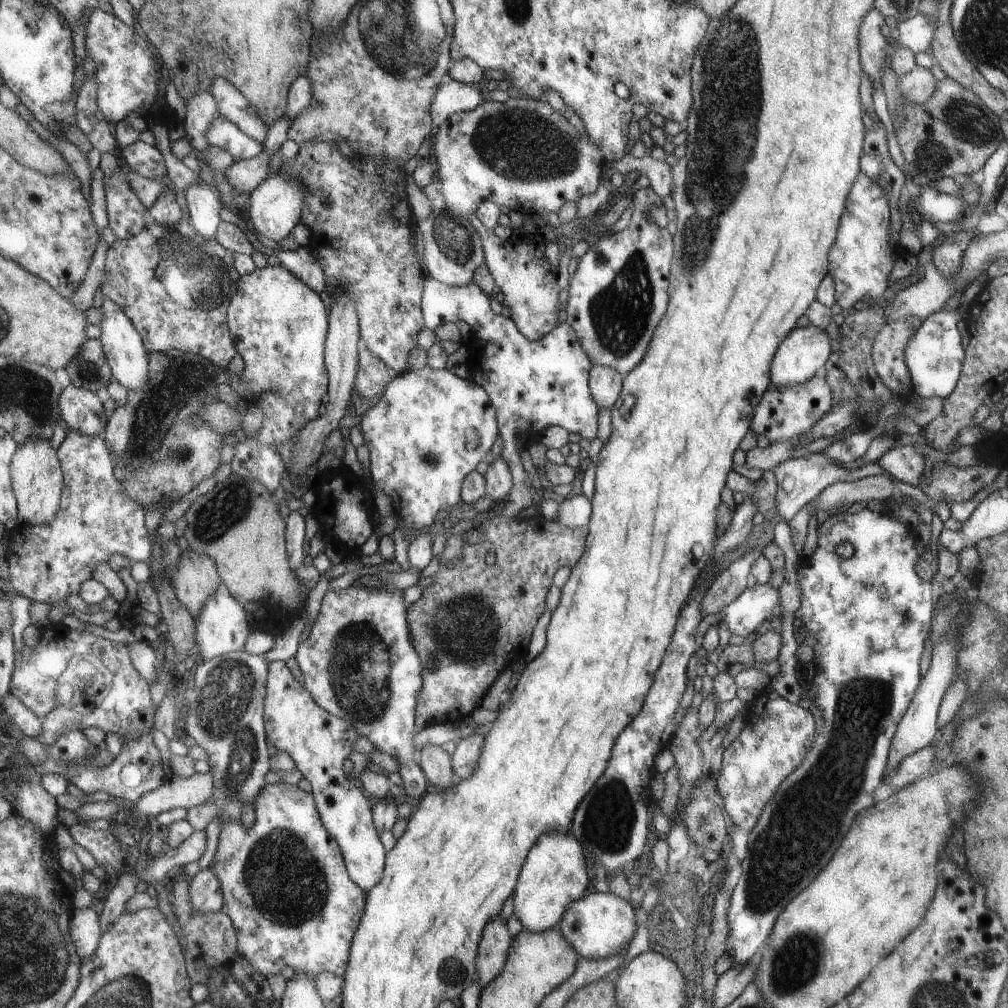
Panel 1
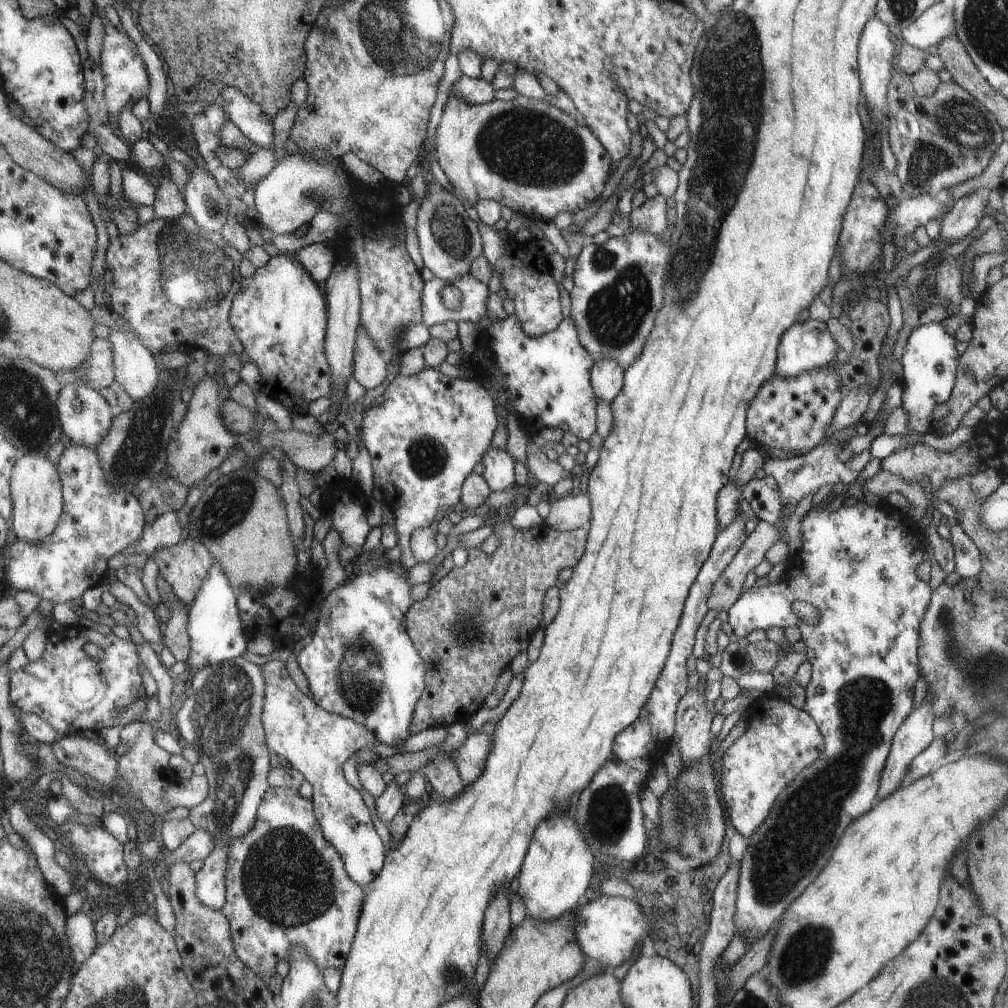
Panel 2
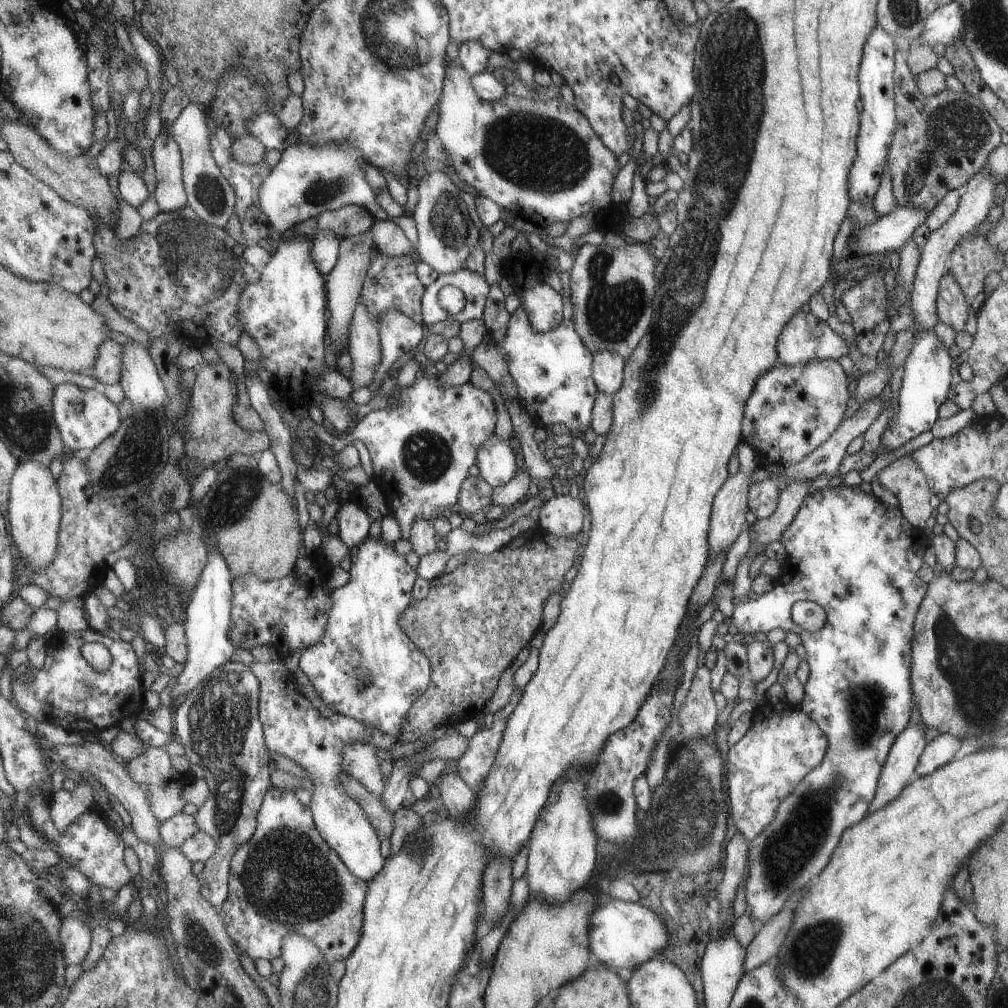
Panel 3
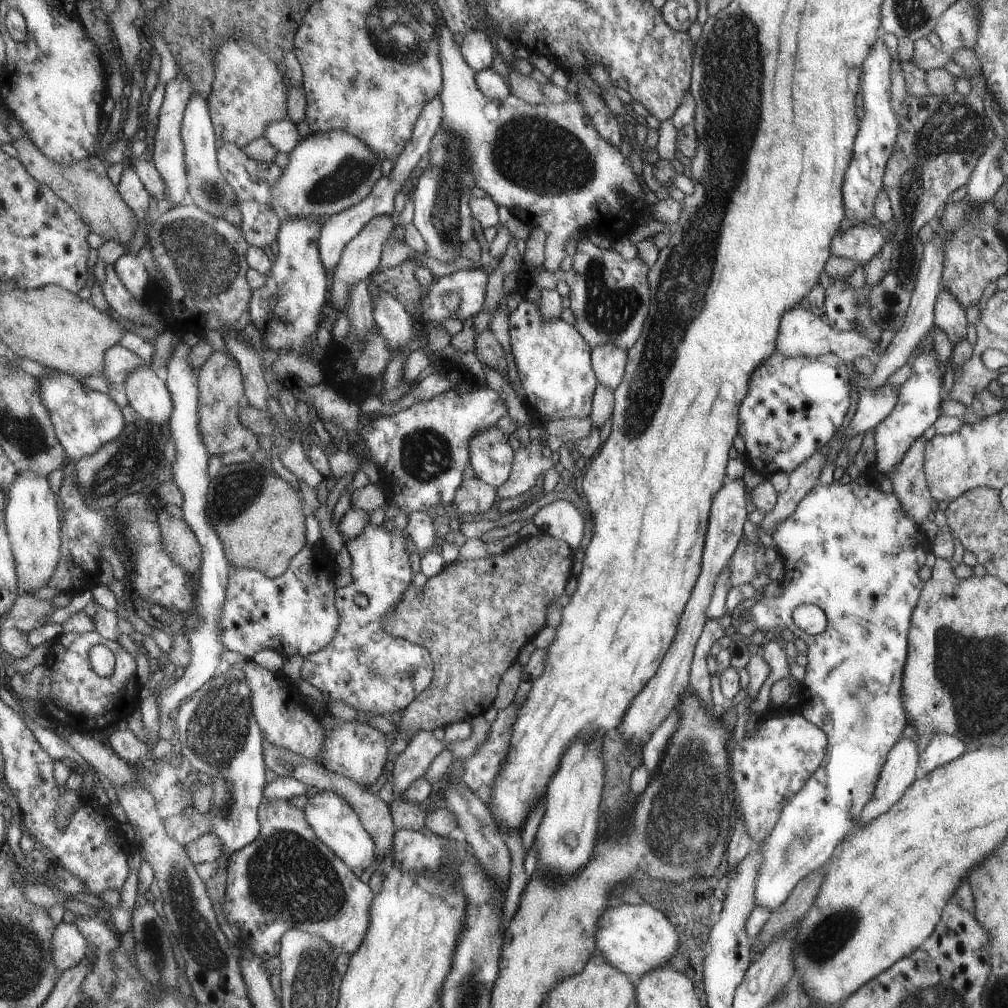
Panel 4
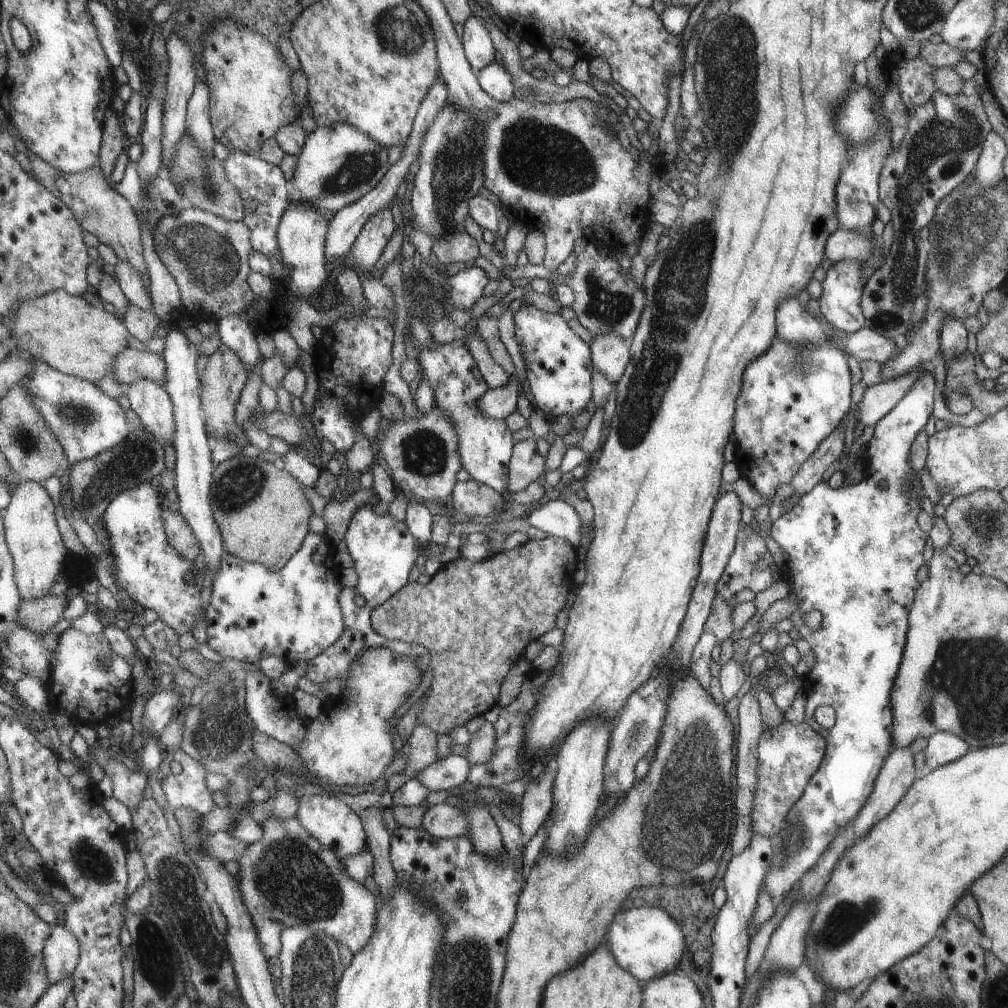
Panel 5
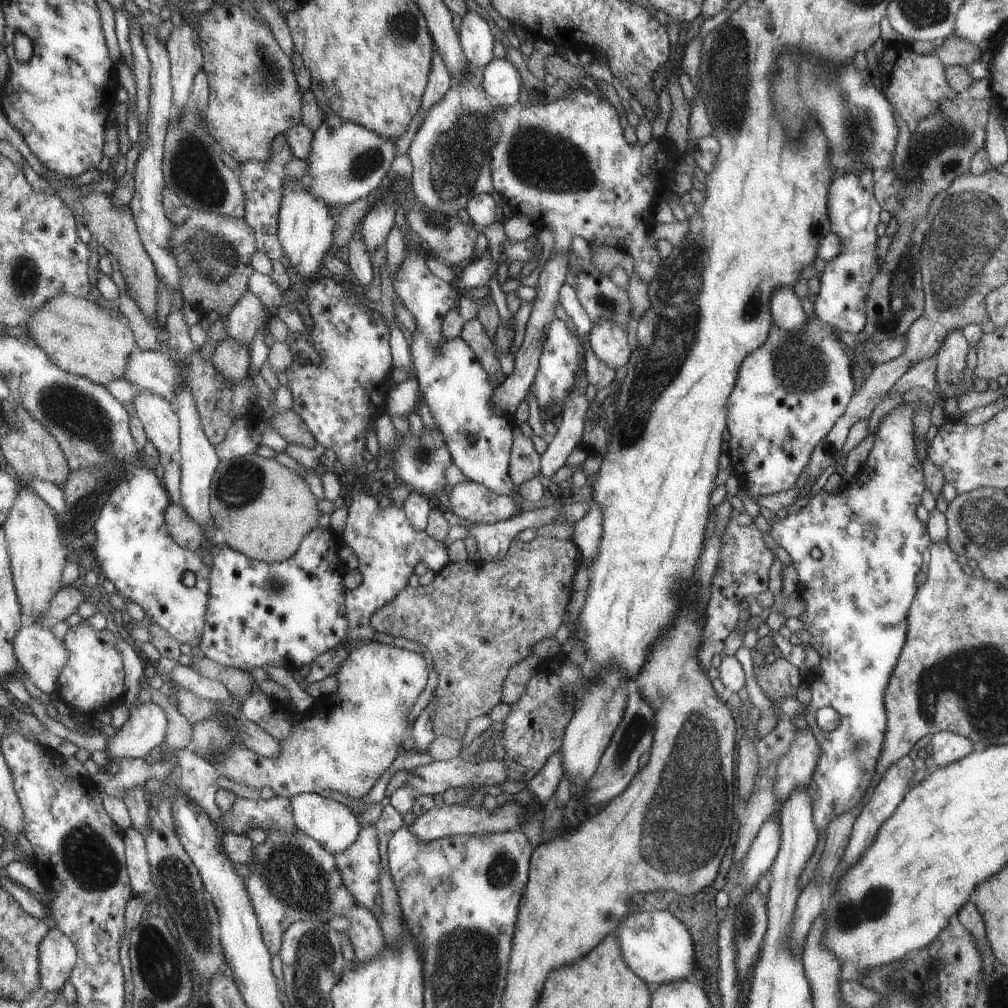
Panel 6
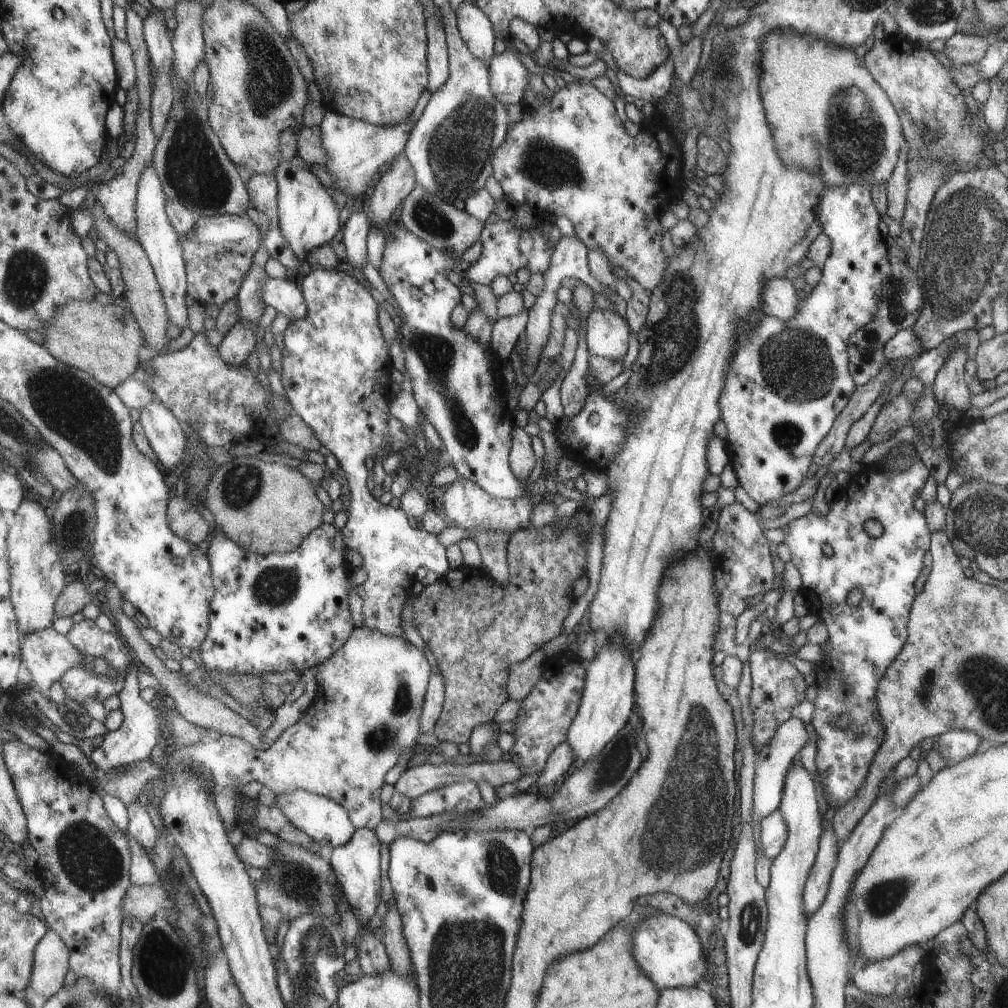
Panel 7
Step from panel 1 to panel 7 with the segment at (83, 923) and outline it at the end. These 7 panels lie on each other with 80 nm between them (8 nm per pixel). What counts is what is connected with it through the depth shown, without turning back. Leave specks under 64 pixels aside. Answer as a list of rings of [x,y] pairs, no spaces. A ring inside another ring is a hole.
[[[55,930],[44,936],[37,945],[35,966],[33,967],[30,987],[37,994],[50,999],[67,984],[66,976],[70,968],[71,948]]]

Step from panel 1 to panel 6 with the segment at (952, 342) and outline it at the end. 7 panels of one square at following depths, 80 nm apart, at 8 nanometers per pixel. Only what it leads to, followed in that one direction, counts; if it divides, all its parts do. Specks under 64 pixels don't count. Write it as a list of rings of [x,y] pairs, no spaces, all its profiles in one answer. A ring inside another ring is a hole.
[[[899,400],[895,408],[880,418],[871,450],[854,483],[842,486],[835,494],[821,489],[797,513],[769,523],[771,538],[787,551],[797,572],[796,588],[807,606],[799,619],[812,634],[808,644],[819,654],[820,660],[807,680],[811,698],[804,717],[820,745],[819,760],[812,774],[817,788],[815,794],[809,791],[812,819],[817,829],[827,828],[829,821],[860,804],[883,748],[887,730],[884,690],[907,640],[907,614],[916,594],[913,578],[921,566],[921,552],[929,544],[928,532],[915,516],[915,506],[926,488],[911,422],[918,402]],[[823,706],[831,706],[841,716],[839,726],[830,732],[821,731],[815,723],[815,711]]]

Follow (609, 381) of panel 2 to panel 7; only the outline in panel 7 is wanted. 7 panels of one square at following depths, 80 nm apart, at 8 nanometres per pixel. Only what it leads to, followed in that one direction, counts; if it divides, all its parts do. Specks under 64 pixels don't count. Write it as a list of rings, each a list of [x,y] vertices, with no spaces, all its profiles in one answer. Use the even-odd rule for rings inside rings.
[[[592,308],[585,320],[588,356],[623,360],[629,332],[627,321],[615,310]]]

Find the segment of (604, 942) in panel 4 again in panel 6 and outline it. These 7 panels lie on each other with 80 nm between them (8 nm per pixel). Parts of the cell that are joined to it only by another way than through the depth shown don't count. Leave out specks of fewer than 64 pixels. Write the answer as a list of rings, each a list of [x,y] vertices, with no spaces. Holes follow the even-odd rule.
[[[639,911],[625,916],[615,930],[627,965],[650,986],[682,981],[695,969],[695,944],[681,923],[669,912]]]

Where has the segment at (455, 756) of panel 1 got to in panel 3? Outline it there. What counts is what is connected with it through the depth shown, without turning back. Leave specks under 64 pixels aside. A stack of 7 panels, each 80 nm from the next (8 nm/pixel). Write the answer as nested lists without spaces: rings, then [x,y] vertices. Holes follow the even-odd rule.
[[[515,687],[509,695],[507,704],[494,712],[491,726],[475,731],[469,739],[465,752],[455,762],[459,778],[473,790],[479,788],[490,773],[491,765],[494,763],[503,736],[506,718],[512,713],[521,695],[522,688]]]

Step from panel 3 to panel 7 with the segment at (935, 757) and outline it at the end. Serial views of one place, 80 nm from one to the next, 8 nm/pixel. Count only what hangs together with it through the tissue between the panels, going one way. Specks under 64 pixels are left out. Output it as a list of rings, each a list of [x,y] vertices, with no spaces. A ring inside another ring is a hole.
[[[948,730],[935,742],[939,756],[946,760],[946,766],[957,764],[973,754],[980,741],[980,736],[972,730]]]

